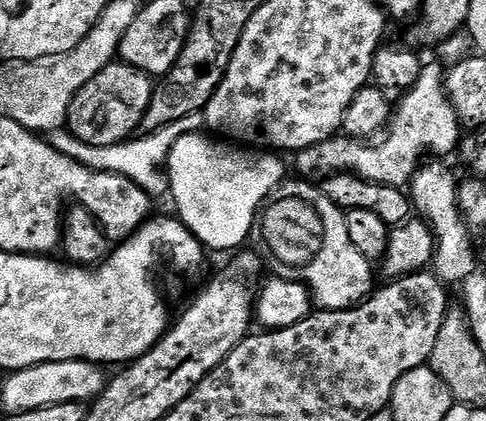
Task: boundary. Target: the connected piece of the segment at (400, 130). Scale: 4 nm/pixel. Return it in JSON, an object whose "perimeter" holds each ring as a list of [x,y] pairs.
{"perimeter":[[[427,62],[414,86],[398,97],[389,127],[380,144],[371,144],[366,139],[346,134],[336,134],[331,139],[323,140],[298,153],[294,157],[295,168],[299,171],[296,173],[303,178],[315,178],[311,176],[318,172],[350,174],[358,176],[360,180],[370,180],[372,184],[386,184],[388,188],[403,190],[410,185],[411,179],[428,157],[447,158],[458,146],[459,128],[461,129],[459,115],[457,110],[453,110],[451,99],[447,96],[444,65]]]}

